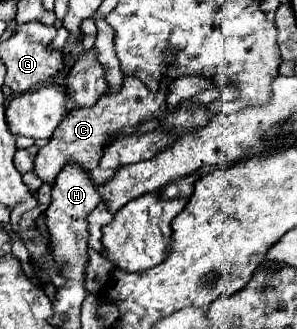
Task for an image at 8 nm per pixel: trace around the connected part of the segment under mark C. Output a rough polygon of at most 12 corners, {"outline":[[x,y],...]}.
{"outline":[[135,75],[93,107],[69,111],[39,149],[53,183],[67,161],[93,171],[103,145],[165,115],[165,93]]}

